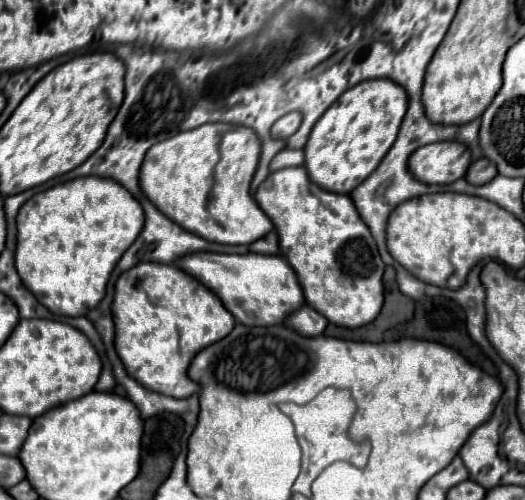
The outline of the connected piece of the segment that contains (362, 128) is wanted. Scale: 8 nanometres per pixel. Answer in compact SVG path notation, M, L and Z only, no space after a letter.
M366 80L344 92L316 122L304 146L304 168L308 178L328 192L352 192L374 172L394 144L406 108L406 92L392 80Z

